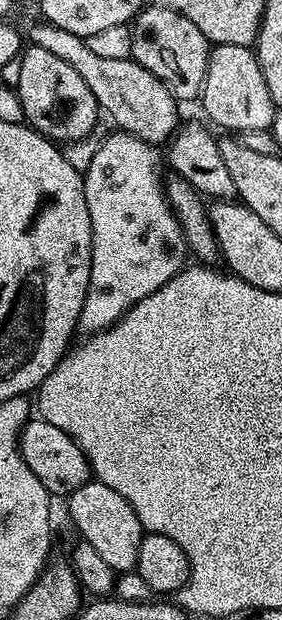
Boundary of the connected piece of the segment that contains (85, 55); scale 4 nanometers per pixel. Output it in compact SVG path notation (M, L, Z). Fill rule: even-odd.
M38 22L30 36L35 47L51 50L56 58L63 59L80 74L92 90L99 109L114 119L115 129L155 146L165 145L179 129L179 101L167 90L166 84L160 82L151 71L140 66L132 58L101 58L100 54L95 54L89 49L83 37L45 22Z

